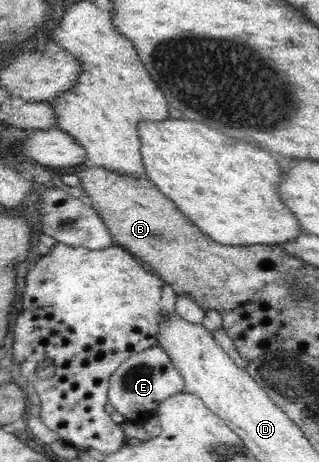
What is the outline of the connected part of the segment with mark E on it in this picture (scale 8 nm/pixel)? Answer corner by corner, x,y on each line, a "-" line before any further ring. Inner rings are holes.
159,346
134,353
119,365
109,380
108,402
126,421
134,422
143,415
149,416
159,404
177,392
183,392
185,380
173,365
169,354

